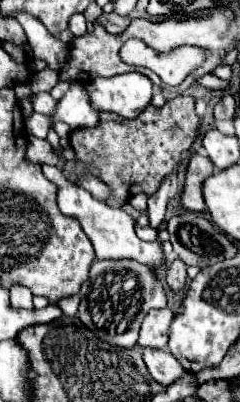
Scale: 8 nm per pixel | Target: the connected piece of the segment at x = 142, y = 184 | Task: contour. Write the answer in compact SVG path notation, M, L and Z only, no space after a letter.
M178 96L168 100L162 108L150 104L134 120L122 118L114 112L102 112L102 126L94 130L74 130L70 134L70 144L78 162L66 162L64 170L70 180L84 174L102 178L114 192L114 200L110 204L122 206L138 192L146 192L148 196L156 192L160 182L180 164L182 152L192 146L198 126L200 122L194 112L192 96Z

